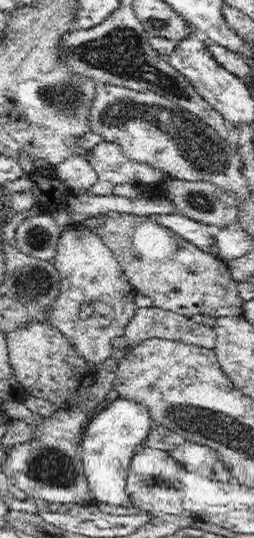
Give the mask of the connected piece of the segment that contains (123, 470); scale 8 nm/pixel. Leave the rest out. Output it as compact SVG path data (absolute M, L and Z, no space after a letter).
M112 397L92 414L82 432L81 463L93 503L130 506L126 490L127 472L136 446L143 445L154 423L148 407L132 399Z

